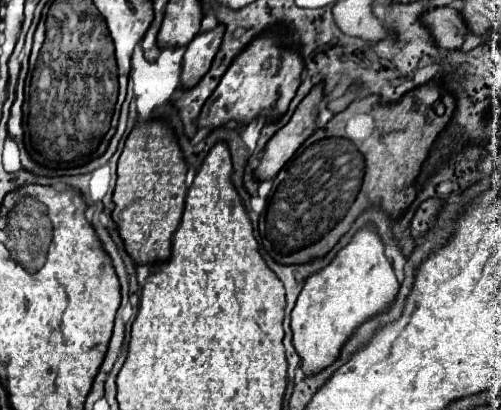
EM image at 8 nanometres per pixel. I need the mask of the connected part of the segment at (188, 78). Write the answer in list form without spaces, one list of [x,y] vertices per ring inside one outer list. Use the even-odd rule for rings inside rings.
[[[218,25],[216,29],[208,33],[200,33],[186,47],[184,63],[182,63],[182,77],[180,77],[180,83],[184,89],[190,89],[192,85],[196,85],[196,81],[200,81],[200,77],[204,77],[204,73],[208,73],[212,59],[220,47],[222,35],[224,35],[224,25]]]

